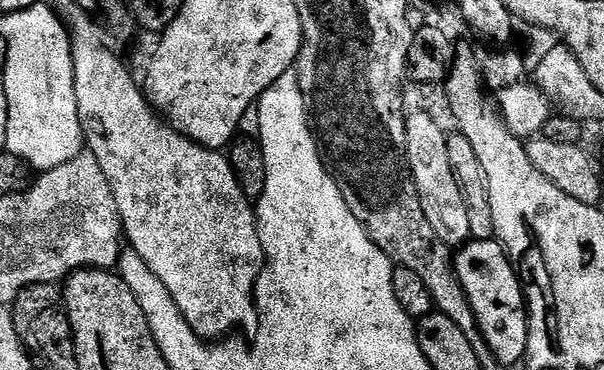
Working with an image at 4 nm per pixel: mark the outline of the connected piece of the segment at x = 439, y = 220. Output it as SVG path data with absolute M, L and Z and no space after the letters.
M417 110L405 119L405 154L409 158L409 170L413 174L413 183L417 189L419 200L423 204L423 216L427 216L427 224L435 228L435 236L443 240L450 248L460 247L470 241L469 229L471 223L467 220L467 204L463 200L463 192L453 175L451 156L447 156L447 134L441 131L441 126L429 114Z

